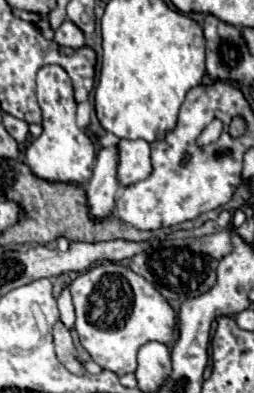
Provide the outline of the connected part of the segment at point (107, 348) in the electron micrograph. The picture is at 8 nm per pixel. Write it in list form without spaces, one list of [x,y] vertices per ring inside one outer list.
[[[102,262],[82,272],[72,284],[70,294],[76,308],[76,326],[80,344],[100,368],[118,376],[136,370],[136,352],[150,340],[168,344],[174,334],[176,314],[170,304],[128,266],[118,262]]]

